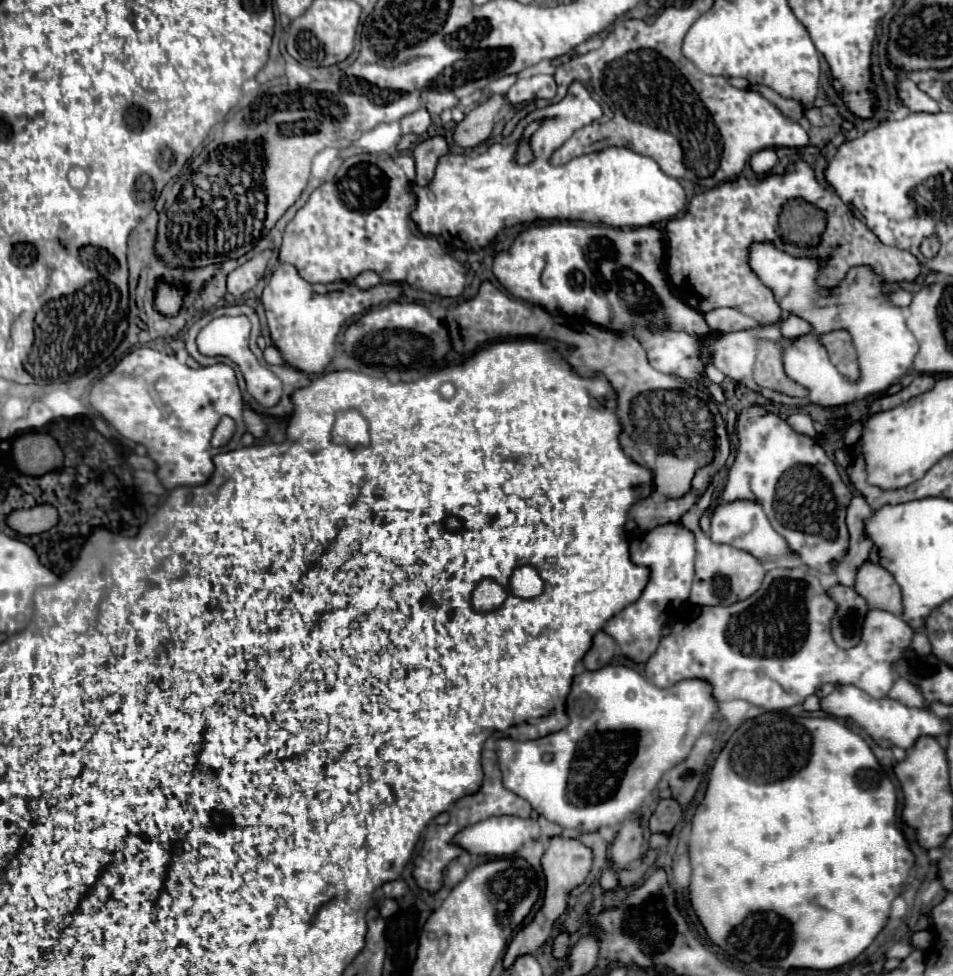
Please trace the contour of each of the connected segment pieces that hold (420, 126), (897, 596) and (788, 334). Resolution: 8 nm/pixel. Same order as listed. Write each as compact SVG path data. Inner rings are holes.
M421 108L401 120L403 134L423 134L423 132L427 132L429 126L431 126L431 114L425 108Z
M865 562L857 572L855 590L867 600L869 608L887 610L891 614L901 614L901 588L895 578L881 566L873 562Z
M789 316L789 318L781 324L781 334L783 334L783 338L787 338L787 340L795 340L795 338L807 334L807 332L811 332L811 326L809 326L805 320L797 318L797 316Z

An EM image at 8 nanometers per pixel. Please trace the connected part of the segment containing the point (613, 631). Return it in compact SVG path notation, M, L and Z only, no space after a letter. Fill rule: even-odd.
M659 526L647 532L635 550L629 550L629 558L633 564L649 568L649 582L639 600L611 618L603 630L617 640L623 656L635 662L645 662L657 650L661 628L669 620L671 612L675 612L689 598L695 576L695 538L683 526Z

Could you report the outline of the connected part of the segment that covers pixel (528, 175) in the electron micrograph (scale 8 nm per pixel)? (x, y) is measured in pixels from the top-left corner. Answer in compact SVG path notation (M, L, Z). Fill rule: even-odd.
M573 82L561 102L535 110L523 118L523 122L543 120L541 128L531 136L531 146L535 146L535 162L527 166L513 162L517 142L493 144L487 152L477 156L441 156L435 176L427 186L411 184L411 190L417 196L417 204L411 210L417 230L425 236L439 236L443 232L461 236L471 252L479 252L495 240L501 228L531 224L537 220L583 220L591 224L625 228L649 226L653 222L675 218L685 208L681 184L663 174L651 158L635 154L629 148L607 148L603 152L579 156L561 166L549 164L549 156L565 142L565 138L571 138L575 130L595 122L601 116L601 106L589 96L585 86Z

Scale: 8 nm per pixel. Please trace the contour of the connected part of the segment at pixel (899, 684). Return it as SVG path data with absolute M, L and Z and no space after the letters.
M897 680L891 688L891 692L887 694L887 698L897 700L897 702L911 706L911 708L925 708L923 694L919 692L919 688L915 688L915 684L909 684L907 680Z

